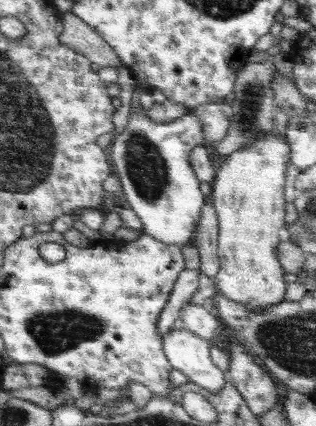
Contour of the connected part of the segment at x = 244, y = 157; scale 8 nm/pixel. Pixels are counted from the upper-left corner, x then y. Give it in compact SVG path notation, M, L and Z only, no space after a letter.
M275 131L264 133L251 146L245 146L231 155L227 155L212 181L211 203L218 217L218 260L220 268L215 276L217 291L233 301L241 302L248 307L270 307L283 301L285 283L283 283L283 266L280 264L277 245L279 229L285 219L285 169L292 147L288 139L274 136Z

